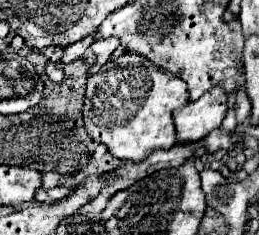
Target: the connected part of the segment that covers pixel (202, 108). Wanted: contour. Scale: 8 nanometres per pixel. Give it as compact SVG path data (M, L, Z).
M220 88L202 94L196 102L188 102L184 108L174 112L178 142L194 144L212 130L218 130L226 116L226 110L226 94Z

